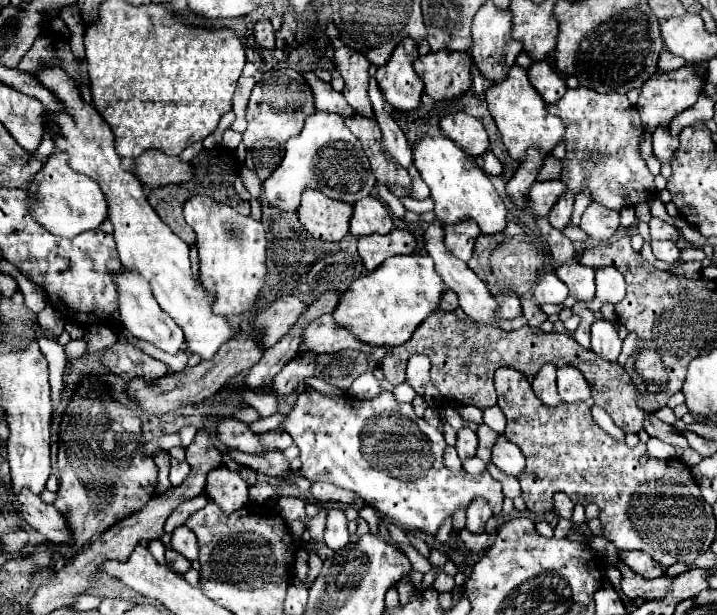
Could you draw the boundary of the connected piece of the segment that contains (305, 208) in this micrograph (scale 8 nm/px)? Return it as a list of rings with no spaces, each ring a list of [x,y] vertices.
[[[305,191],[301,207],[297,211],[303,227],[323,241],[341,241],[349,233],[349,221],[353,217],[353,205],[327,199],[317,191]]]

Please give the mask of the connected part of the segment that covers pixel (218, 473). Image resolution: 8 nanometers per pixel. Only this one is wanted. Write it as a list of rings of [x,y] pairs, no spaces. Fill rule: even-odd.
[[[215,469],[207,475],[205,495],[209,501],[217,503],[225,515],[241,509],[247,503],[247,483],[241,479],[239,471],[233,469]]]

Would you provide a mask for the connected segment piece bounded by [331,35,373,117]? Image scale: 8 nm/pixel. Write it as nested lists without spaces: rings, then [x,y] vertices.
[[[331,35],[333,47],[333,63],[341,77],[345,79],[343,95],[347,103],[361,113],[363,117],[373,117],[373,109],[367,97],[367,81],[369,81],[369,61],[359,51],[345,47],[337,37]]]

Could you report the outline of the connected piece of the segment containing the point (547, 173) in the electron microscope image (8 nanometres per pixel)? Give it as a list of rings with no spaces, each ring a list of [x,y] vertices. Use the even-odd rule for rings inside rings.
[[[547,155],[541,165],[541,173],[537,175],[537,181],[549,181],[549,179],[559,179],[559,177],[561,177],[561,161],[555,159],[553,155]]]

